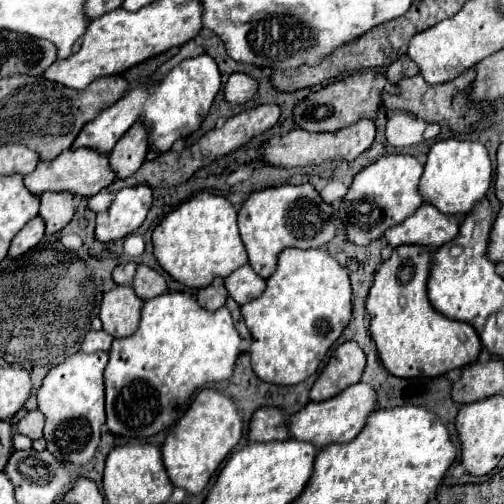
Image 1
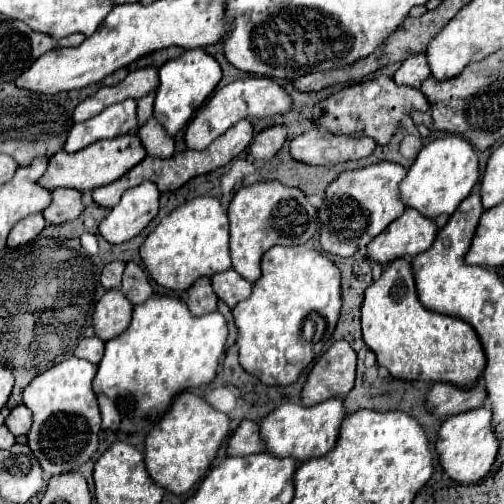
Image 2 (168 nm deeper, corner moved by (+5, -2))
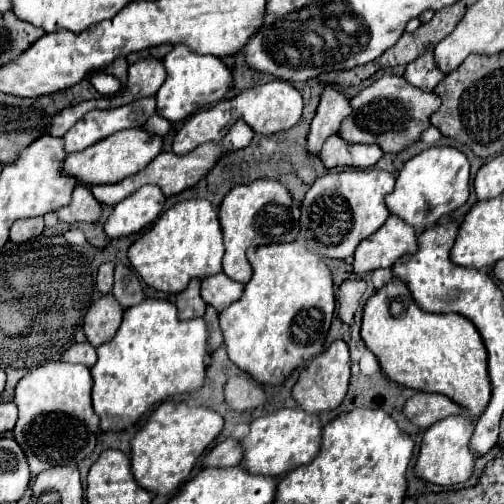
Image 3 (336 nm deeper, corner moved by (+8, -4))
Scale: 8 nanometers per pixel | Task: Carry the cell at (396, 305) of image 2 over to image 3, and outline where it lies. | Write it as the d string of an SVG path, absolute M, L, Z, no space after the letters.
M392 279L368 299L362 317L362 339L392 381L416 391L446 395L464 407L474 421L486 409L490 401L486 347L466 317L422 311L410 299L408 287Z

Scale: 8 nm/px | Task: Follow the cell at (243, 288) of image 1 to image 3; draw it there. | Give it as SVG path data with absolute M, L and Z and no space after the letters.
M218 273L202 279L200 293L208 305L212 305L216 311L222 311L240 299L242 289L244 289L242 283L228 279L224 273Z

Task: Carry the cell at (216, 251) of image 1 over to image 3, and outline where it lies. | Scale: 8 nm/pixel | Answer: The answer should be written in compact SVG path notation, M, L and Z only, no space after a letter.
M190 199L176 203L174 207L164 211L164 215L160 215L156 223L148 231L144 231L128 249L128 259L142 281L164 293L184 291L192 277L204 279L208 275L220 273L222 255L222 229L218 213L208 199Z

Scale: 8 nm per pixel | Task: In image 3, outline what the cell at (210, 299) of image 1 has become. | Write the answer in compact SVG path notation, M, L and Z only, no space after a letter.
M192 279L188 287L176 295L176 307L180 319L194 319L204 317L206 303L200 297L200 279Z

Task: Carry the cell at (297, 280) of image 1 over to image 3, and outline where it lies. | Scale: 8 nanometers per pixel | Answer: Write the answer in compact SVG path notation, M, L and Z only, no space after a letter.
M296 241L256 247L250 249L246 257L254 273L252 279L244 285L242 297L220 313L220 329L224 335L224 345L228 349L230 361L248 375L252 375L258 383L280 385L294 369L298 369L300 365L304 365L322 351L334 315L332 273L320 255L308 251L302 243Z

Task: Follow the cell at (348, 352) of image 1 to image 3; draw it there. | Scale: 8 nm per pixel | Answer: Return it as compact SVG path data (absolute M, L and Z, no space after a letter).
M334 341L326 351L316 355L310 361L310 365L300 373L300 377L292 389L292 397L300 405L300 409L304 409L308 413L330 411L342 403L342 399L348 391L348 379L350 379L348 345L344 341Z

